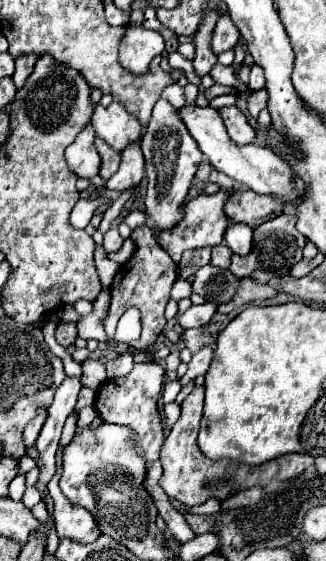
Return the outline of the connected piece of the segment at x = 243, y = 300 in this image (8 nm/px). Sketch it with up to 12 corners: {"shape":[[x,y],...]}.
{"shape":[[242,279],[234,299],[218,305],[218,313],[230,313],[246,303],[270,299],[278,291]]}

